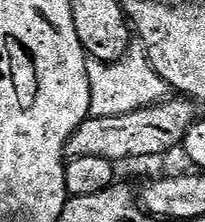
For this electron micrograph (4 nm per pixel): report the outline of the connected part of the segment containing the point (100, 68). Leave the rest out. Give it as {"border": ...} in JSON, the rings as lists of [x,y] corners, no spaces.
{"border":[[[136,45],[128,54],[113,63],[89,62],[90,109],[88,113],[91,118],[118,117],[126,113],[134,113],[143,107],[153,107],[156,103],[163,103],[169,98],[170,88],[167,81],[158,74],[155,66],[150,62],[149,52],[145,48],[144,51]]]}

